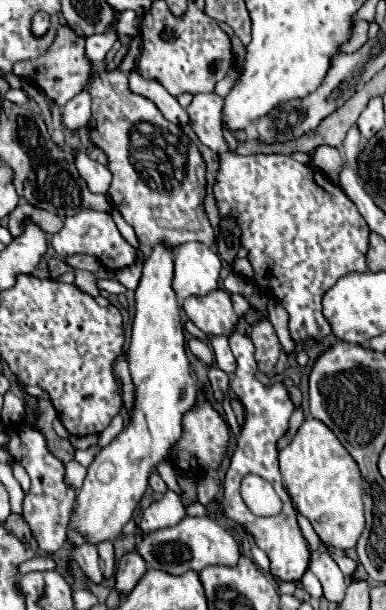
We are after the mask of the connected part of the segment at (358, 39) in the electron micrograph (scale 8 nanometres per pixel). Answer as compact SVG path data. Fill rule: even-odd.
M357 22L355 26L353 26L353 32L351 32L351 36L349 36L349 40L345 42L345 44L341 44L339 46L339 52L355 52L357 48L361 48L361 44L365 44L365 40L367 40L367 22Z

